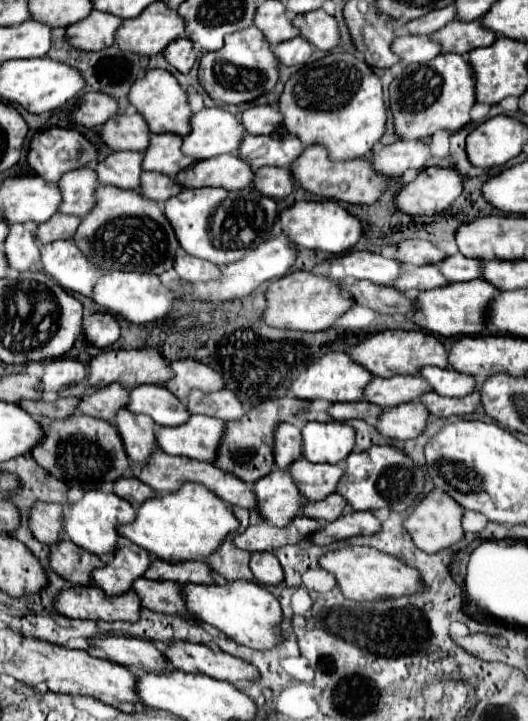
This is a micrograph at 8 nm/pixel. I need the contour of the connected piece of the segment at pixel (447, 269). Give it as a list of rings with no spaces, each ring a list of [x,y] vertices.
[[[460,252],[446,256],[440,264],[436,264],[442,272],[442,276],[448,282],[466,282],[466,280],[474,280],[480,278],[480,260],[476,258],[464,258]]]

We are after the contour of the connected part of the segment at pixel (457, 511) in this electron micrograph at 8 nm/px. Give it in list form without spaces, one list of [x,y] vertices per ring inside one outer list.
[[[434,490],[428,498],[424,498],[406,518],[406,530],[412,536],[414,544],[428,552],[428,554],[436,554],[444,548],[454,546],[456,542],[460,542],[464,538],[464,528],[462,528],[462,516],[464,516],[464,508],[456,502],[452,502],[452,498],[448,494],[444,494],[442,490]]]

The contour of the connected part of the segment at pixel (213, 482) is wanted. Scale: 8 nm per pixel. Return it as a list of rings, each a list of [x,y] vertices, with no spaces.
[[[156,450],[150,458],[150,462],[146,466],[142,466],[142,470],[134,470],[134,476],[140,478],[142,482],[146,482],[148,486],[152,486],[158,494],[168,494],[168,492],[174,492],[178,490],[182,484],[186,482],[196,482],[196,484],[204,484],[208,490],[216,492],[222,500],[226,500],[228,504],[232,506],[240,506],[240,508],[246,508],[248,512],[256,512],[260,516],[260,510],[258,510],[258,500],[256,500],[256,494],[252,490],[252,484],[246,484],[242,482],[240,478],[228,474],[228,472],[222,472],[220,468],[212,466],[212,464],[206,464],[206,462],[198,462],[198,460],[192,460],[192,458],[184,458],[184,456],[170,456],[162,450]]]

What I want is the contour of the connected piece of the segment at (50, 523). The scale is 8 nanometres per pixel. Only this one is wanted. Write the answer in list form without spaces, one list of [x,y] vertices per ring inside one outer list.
[[[34,504],[30,512],[30,530],[32,534],[52,546],[62,538],[62,522],[64,520],[64,506],[62,504]]]

